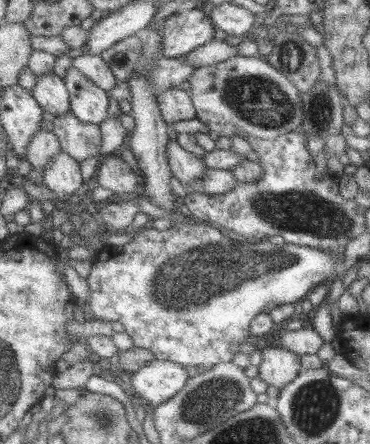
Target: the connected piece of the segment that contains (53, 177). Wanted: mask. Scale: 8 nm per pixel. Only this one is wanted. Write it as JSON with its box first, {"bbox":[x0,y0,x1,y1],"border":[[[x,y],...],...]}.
{"bbox":[43,151,88,201],"border":[[[62,151],[57,157],[46,167],[43,173],[43,183],[46,187],[55,194],[55,200],[70,201],[75,200],[75,194],[83,183],[88,181],[83,180],[81,175],[81,163],[77,161],[72,155]]]}

